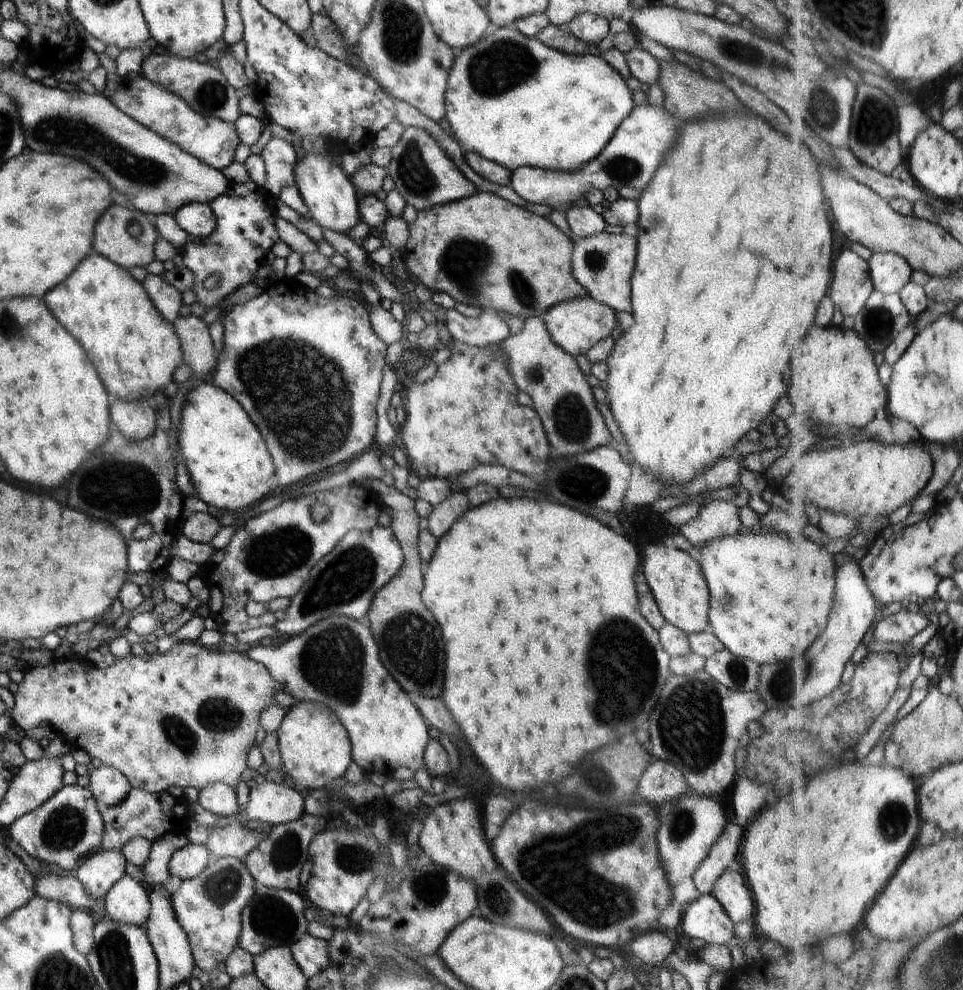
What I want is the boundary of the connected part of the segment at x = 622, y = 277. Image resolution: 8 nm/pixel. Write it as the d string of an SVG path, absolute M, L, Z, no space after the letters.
M604 230L592 236L574 240L571 256L574 278L594 300L613 308L615 312L630 312L632 310L632 304L630 304L630 276L632 276L632 270L634 270L634 262L636 262L636 240L632 238L632 230L619 235Z

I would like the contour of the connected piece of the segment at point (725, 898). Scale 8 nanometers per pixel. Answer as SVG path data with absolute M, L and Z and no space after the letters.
M725 870L714 881L711 893L720 901L733 923L744 922L755 914L755 902L743 874Z

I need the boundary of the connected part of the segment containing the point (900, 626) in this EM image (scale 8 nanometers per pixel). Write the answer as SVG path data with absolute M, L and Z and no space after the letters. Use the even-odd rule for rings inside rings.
M907 608L902 609L899 613L878 622L874 640L906 644L914 640L920 632L924 632L928 626L930 626L930 620L924 614L915 614Z

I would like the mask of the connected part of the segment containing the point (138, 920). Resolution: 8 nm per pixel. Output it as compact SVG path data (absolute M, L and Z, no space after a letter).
M125 874L106 895L103 908L113 921L147 927L151 909L149 890L134 877Z

